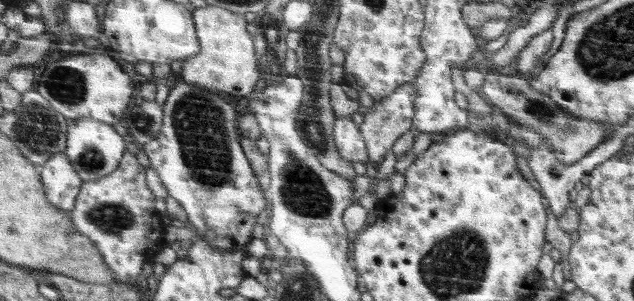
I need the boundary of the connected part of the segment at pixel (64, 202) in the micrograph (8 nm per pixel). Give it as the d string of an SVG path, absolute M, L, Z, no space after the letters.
M64 151L40 165L40 176L44 176L44 188L48 188L48 200L52 200L56 208L72 212L84 180Z

